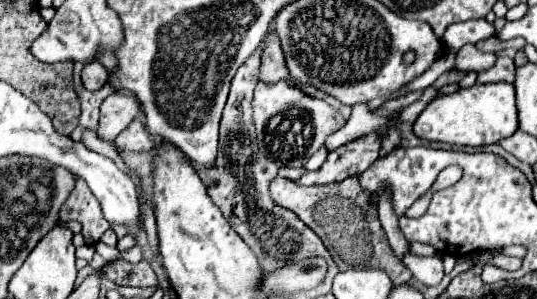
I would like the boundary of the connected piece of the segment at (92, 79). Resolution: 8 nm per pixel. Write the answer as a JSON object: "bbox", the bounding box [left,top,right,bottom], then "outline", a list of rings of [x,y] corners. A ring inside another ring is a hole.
{"bbox":[82,63,108,91],"outline":[[[88,63],[84,69],[82,69],[82,85],[90,91],[96,91],[100,89],[106,81],[108,81],[108,73],[104,69],[102,63]]]}

